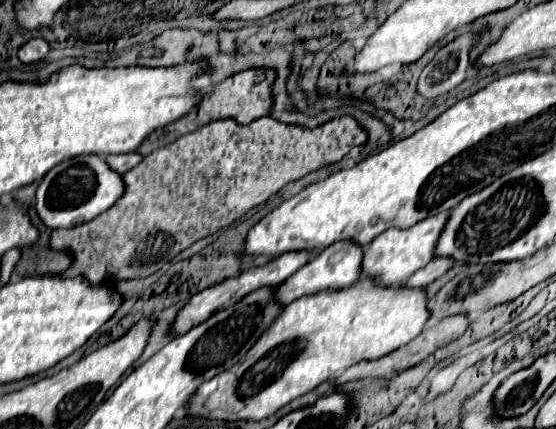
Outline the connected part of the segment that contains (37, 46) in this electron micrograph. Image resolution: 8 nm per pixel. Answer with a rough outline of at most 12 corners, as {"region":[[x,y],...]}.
{"region":[[32,38],[20,48],[22,64],[36,64],[50,50],[42,38]]}

